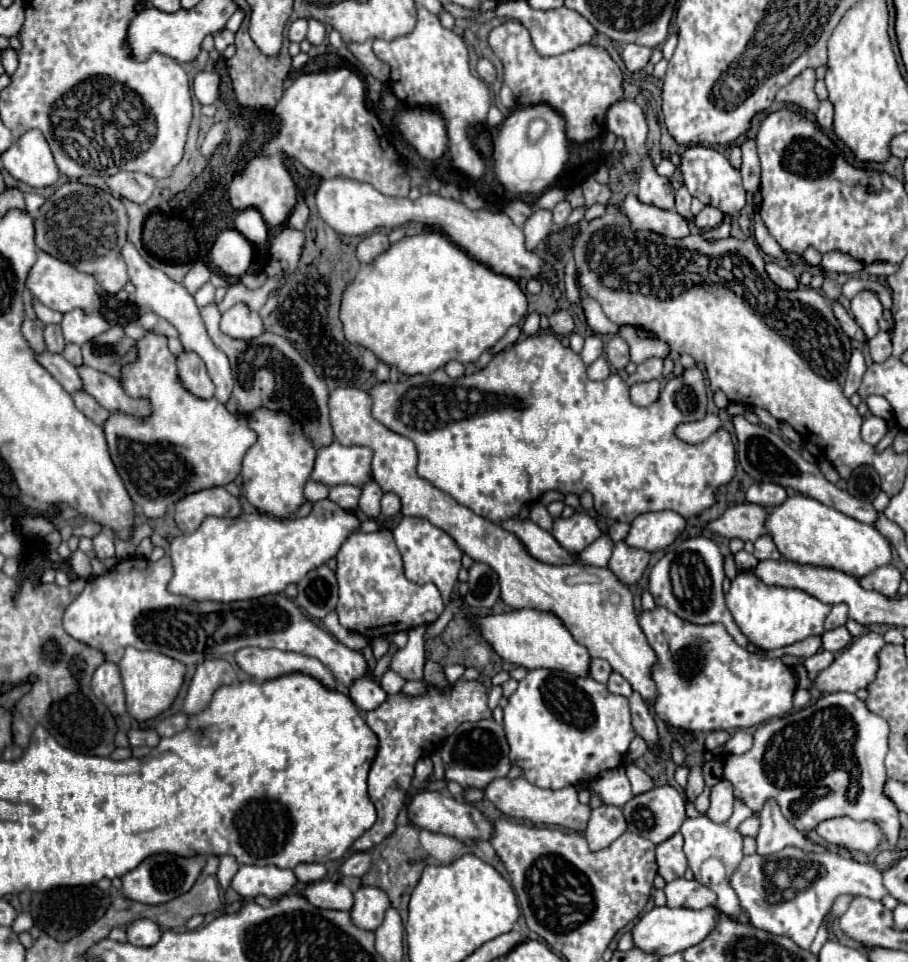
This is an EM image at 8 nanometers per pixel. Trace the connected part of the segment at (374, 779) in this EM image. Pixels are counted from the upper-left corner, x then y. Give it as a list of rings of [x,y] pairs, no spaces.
[[[425,661],[423,681],[429,687],[425,695],[417,695],[417,697],[403,695],[403,693],[389,695],[385,703],[381,703],[375,711],[369,711],[365,715],[365,723],[379,739],[377,755],[373,759],[369,779],[367,779],[369,797],[377,809],[377,821],[367,833],[363,833],[353,843],[355,851],[367,851],[379,845],[385,837],[393,833],[395,819],[405,805],[407,791],[413,779],[413,769],[419,757],[427,755],[429,749],[433,749],[445,737],[449,737],[461,723],[481,721],[491,717],[491,711],[487,707],[487,689],[481,681],[467,681],[461,677],[451,687],[449,681],[445,679],[443,667],[431,661]]]

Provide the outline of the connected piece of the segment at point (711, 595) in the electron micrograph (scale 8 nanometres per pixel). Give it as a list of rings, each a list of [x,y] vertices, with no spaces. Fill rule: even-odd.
[[[693,537],[687,539],[675,547],[671,547],[651,569],[649,573],[649,593],[655,599],[657,607],[665,607],[677,617],[697,623],[697,625],[707,625],[707,623],[723,623],[725,629],[735,637],[735,641],[741,647],[747,647],[751,641],[739,631],[735,625],[729,609],[725,607],[725,597],[721,591],[721,583],[725,579],[723,573],[723,555],[719,553],[719,547],[707,539],[707,537]]]

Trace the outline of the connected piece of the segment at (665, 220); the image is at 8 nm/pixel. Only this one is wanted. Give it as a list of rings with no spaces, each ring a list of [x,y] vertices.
[[[627,193],[621,203],[621,211],[627,215],[633,231],[655,231],[657,235],[667,235],[673,239],[683,239],[689,233],[689,223],[677,211],[663,211],[653,205],[645,205],[635,193]]]

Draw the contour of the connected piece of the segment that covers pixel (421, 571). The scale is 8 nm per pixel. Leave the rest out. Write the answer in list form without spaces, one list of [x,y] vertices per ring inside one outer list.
[[[405,517],[395,529],[393,529],[393,537],[397,543],[397,549],[403,557],[403,569],[405,569],[405,577],[413,583],[435,583],[445,607],[451,600],[451,591],[457,583],[457,575],[461,569],[461,549],[457,547],[457,543],[439,527],[435,527],[429,519],[423,517]]]

